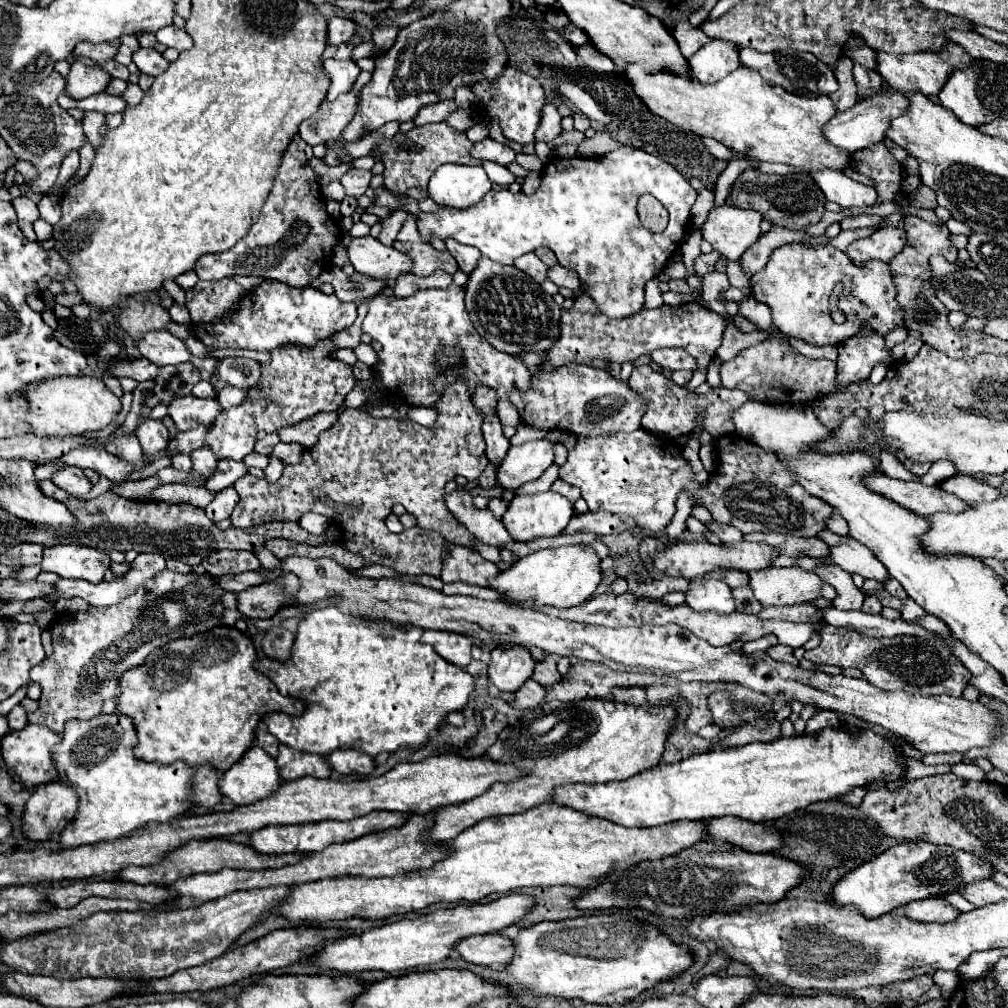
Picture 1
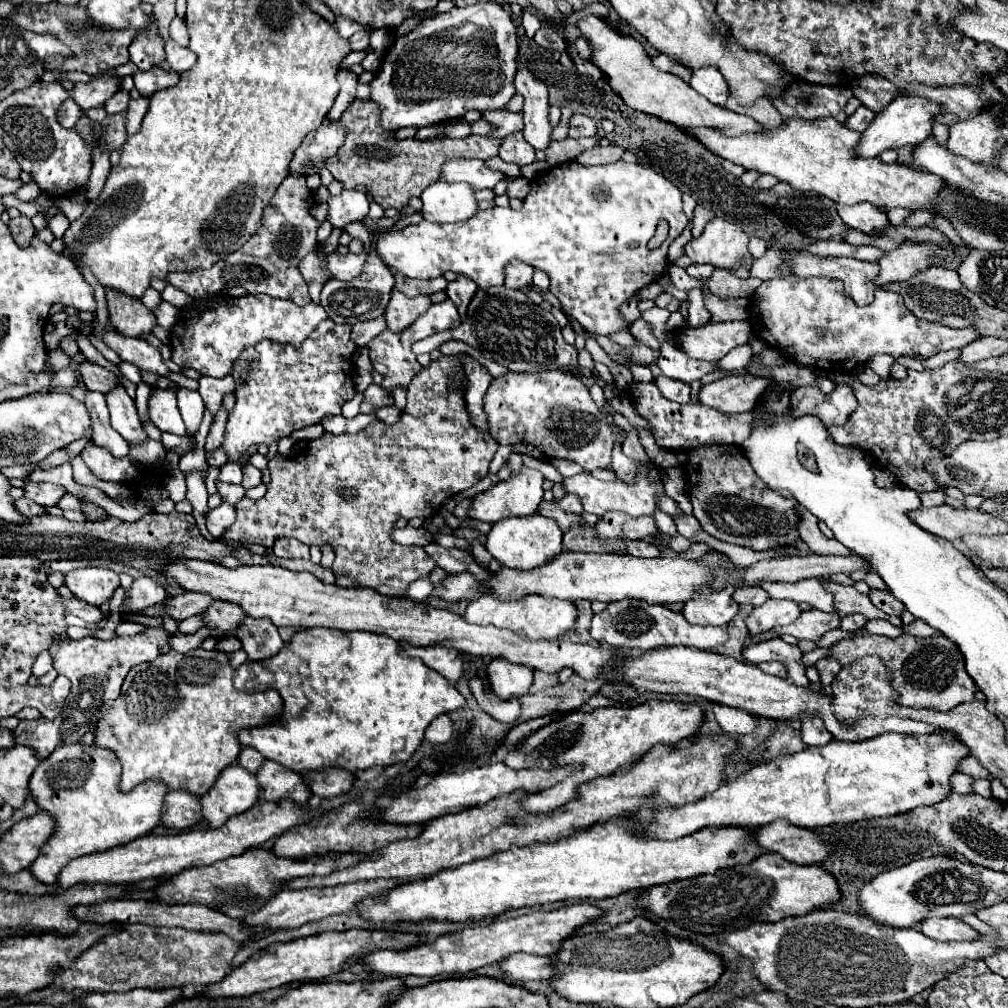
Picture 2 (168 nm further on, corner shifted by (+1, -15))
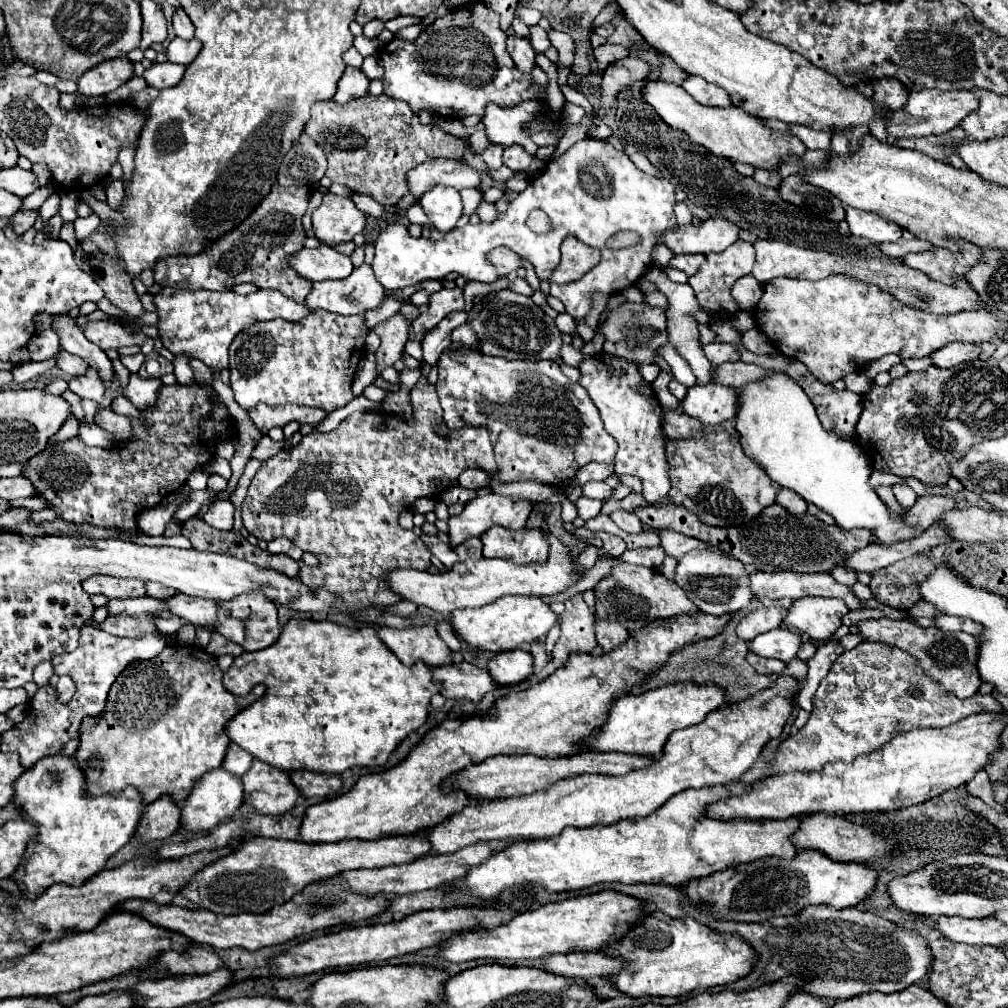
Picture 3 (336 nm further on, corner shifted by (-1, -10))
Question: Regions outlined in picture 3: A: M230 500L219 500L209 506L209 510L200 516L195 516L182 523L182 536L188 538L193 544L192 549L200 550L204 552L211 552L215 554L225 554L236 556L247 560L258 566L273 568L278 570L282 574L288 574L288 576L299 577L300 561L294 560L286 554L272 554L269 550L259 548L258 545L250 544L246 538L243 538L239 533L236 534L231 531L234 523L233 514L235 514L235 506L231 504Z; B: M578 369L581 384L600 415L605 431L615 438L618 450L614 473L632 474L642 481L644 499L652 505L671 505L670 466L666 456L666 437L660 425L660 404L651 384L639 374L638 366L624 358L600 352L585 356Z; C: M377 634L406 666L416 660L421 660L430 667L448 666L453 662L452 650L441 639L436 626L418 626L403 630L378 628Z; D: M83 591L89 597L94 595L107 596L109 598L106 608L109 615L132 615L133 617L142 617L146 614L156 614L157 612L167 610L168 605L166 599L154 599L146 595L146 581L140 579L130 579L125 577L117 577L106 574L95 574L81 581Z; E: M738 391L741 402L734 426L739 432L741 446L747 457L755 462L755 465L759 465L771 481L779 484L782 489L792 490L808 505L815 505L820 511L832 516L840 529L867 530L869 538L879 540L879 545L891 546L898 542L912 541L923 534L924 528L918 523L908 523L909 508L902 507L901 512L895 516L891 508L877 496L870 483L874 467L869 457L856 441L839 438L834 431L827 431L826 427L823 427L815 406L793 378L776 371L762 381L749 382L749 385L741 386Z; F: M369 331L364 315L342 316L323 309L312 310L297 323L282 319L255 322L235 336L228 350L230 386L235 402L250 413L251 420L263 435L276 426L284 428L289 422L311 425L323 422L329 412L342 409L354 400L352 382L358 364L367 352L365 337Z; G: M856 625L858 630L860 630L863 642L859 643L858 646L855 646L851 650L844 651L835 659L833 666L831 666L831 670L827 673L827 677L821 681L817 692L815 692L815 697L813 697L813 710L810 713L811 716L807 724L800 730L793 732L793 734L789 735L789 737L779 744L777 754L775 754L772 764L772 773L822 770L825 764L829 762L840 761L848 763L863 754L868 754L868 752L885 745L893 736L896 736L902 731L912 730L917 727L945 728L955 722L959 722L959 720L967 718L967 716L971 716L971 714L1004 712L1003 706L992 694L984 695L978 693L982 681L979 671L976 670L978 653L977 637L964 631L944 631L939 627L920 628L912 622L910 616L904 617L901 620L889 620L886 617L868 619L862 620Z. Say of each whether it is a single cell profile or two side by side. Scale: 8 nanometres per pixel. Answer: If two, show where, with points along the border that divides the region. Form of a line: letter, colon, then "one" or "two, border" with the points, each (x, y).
A: two, border (198, 516), (217, 529), (230, 531)
B: one
C: one
D: two, border (145, 595), (127, 597), (109, 599)
E: one
F: two, border (250, 413), (261, 402), (271, 406), (298, 404), (320, 408), (327, 413)
G: two, border (863, 641), (887, 643), (909, 653), (928, 677), (957, 697), (966, 698), (977, 693)

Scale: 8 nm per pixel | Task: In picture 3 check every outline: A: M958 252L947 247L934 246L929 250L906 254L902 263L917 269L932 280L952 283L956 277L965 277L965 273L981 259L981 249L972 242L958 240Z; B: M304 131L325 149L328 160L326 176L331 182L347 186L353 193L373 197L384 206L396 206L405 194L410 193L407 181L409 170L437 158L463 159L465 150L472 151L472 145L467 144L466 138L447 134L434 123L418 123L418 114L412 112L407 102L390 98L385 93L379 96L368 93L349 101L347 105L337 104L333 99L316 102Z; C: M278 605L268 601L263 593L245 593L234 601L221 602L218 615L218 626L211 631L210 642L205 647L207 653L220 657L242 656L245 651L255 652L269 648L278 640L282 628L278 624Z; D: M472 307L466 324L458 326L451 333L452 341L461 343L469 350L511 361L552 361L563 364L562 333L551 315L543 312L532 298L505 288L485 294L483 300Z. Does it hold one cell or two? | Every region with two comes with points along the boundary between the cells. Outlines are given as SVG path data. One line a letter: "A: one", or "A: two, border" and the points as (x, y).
A: one
B: one
C: two, border (215, 631), (240, 644), (246, 650)
D: two, border (466, 324), (475, 334), (480, 350)

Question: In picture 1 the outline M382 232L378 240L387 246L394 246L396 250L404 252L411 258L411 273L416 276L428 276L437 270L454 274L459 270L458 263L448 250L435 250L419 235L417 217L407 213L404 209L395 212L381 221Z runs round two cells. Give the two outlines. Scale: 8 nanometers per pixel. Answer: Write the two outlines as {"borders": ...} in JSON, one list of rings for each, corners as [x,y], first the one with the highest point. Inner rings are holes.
{"borders":[[[[397,209],[395,212],[391,212],[391,214],[382,220],[382,232],[380,232],[380,236],[378,236],[378,240],[382,242],[382,244],[386,244],[387,246],[392,246],[394,240],[398,237],[398,233],[400,233],[400,229],[402,225],[404,225],[404,221],[408,217],[408,213],[404,211],[404,209]]],[[[410,213],[392,246],[411,258],[413,275],[428,276],[437,270],[454,274],[459,270],[458,263],[448,250],[435,250],[422,239],[418,231],[417,217]]]]}

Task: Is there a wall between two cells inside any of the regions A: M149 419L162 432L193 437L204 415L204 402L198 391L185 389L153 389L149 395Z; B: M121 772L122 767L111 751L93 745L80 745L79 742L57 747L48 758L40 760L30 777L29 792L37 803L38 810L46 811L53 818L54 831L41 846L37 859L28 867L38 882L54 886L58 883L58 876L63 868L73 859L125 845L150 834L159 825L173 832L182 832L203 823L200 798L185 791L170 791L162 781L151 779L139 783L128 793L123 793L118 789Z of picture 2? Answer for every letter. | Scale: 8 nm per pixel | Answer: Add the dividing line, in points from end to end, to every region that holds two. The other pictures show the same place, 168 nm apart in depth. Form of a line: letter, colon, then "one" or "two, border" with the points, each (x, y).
A: two, border (175, 389), (177, 408), (183, 426), (190, 435)
B: two, border (170, 791), (163, 799), (160, 810), (160, 824)

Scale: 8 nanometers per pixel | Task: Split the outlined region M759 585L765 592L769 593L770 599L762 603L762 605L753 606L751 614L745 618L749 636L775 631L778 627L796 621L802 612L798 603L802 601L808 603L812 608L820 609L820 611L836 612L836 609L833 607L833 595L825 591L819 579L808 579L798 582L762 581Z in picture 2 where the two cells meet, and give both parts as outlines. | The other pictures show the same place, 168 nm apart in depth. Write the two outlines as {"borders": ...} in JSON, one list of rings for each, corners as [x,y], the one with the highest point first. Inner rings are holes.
{"borders":[[[[808,579],[798,582],[760,582],[760,587],[770,598],[781,598],[795,601],[797,604],[804,601],[812,608],[820,611],[836,612],[833,607],[833,595],[827,593],[819,579]]],[[[770,598],[762,605],[753,606],[751,614],[745,618],[749,636],[775,631],[778,627],[796,621],[801,612],[795,601]]]]}

